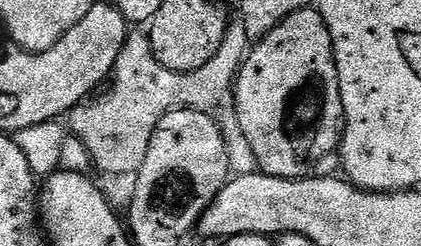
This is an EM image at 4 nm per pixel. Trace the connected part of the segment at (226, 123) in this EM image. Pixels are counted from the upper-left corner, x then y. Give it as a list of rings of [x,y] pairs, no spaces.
[[[233,22],[223,46],[219,46],[219,54],[215,54],[207,66],[194,72],[172,72],[152,58],[122,58],[111,73],[113,89],[106,96],[98,95],[73,109],[72,135],[83,142],[94,165],[98,169],[101,167],[105,174],[137,173],[143,166],[143,158],[147,158],[147,146],[151,146],[155,126],[159,126],[162,118],[175,108],[193,108],[196,112],[215,114],[226,137],[236,137],[241,127],[237,121],[235,85],[250,51],[251,41],[244,24]]]

